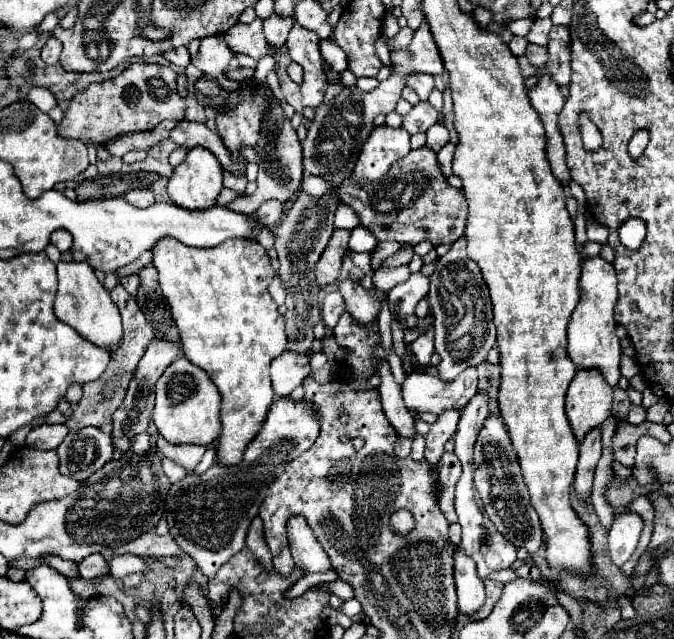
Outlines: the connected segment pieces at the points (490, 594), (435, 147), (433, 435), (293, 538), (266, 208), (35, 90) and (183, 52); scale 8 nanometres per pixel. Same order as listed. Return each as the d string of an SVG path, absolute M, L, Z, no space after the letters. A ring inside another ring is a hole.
M486 579L486 581L484 581L484 585L486 585L486 603L484 603L484 607L482 607L476 615L472 615L472 617L470 617L472 621L484 619L484 617L492 611L492 607L496 605L496 601L500 599L502 589L504 589L504 583L498 583L498 581L492 581L492 579Z
M444 121L434 123L434 125L426 131L426 145L428 145L432 151L440 151L448 141L450 141L450 137L448 137L448 129L446 129Z
M442 411L436 423L430 425L430 433L426 435L426 459L432 463L432 467L438 465L438 459L444 453L444 443L456 433L458 417L460 411Z
M292 517L288 521L288 539L290 539L292 559L298 567L302 567L304 575L332 571L326 551L316 541L312 529L302 517Z
M268 201L268 203L264 203L264 205L256 211L256 215L258 215L258 219L260 219L264 225L274 227L274 225L278 225L278 223L282 221L284 209L286 209L284 203L280 203L280 201Z
M32 87L28 93L28 101L34 103L44 113L48 113L50 109L56 107L56 95L46 87Z
M186 46L178 47L178 49L170 49L170 51L164 53L164 57L170 63L178 65L178 67L188 67L188 63L190 63L190 55L188 55L188 48Z

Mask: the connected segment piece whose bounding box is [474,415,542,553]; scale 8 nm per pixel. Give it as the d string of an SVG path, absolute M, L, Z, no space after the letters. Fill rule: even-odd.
M500 415L488 417L480 429L478 441L474 445L474 465L476 465L476 489L484 501L484 509L490 515L492 523L500 533L506 535L516 547L526 547L528 553L534 553L542 543L542 529L536 511L530 505L528 489L522 481L518 457L512 451L510 437L502 423Z

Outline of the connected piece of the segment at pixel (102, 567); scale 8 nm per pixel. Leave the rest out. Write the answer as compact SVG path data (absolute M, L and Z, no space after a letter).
M96 553L96 555L88 555L88 559L82 559L82 561L78 563L80 575L82 575L84 579L92 579L92 577L108 575L108 573L110 573L108 567L110 567L110 563L108 563L100 553Z

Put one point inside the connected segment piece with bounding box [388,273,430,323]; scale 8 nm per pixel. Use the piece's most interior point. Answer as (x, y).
(402, 300)

